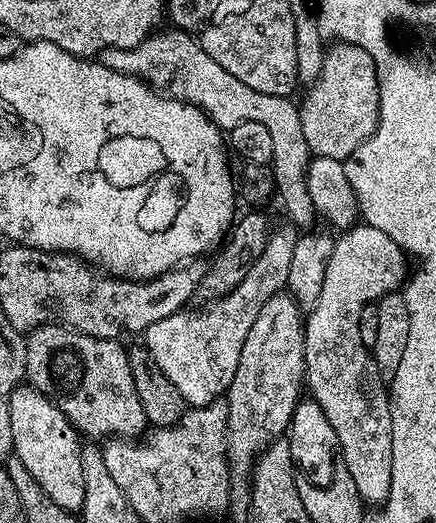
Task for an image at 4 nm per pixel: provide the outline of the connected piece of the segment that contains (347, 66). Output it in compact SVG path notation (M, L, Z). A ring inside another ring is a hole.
M343 42L331 47L322 58L318 79L305 88L306 96L300 99L298 112L300 125L304 125L304 141L308 141L311 152L345 161L378 124L380 72L363 47Z

